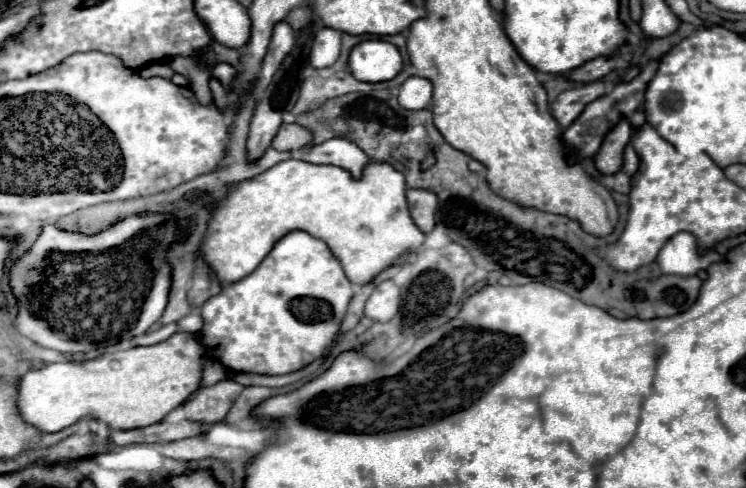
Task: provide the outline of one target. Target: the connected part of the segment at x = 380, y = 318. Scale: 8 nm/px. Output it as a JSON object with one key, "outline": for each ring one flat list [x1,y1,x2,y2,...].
{"outline":[[382,280,370,294,364,314,374,322,388,322,400,308,400,288,394,280]]}

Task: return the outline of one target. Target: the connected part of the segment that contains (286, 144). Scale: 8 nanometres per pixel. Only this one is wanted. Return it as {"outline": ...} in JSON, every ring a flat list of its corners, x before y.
{"outline":[[282,124,278,134,272,140,272,148,276,150,296,150,310,142,310,132,298,124]]}

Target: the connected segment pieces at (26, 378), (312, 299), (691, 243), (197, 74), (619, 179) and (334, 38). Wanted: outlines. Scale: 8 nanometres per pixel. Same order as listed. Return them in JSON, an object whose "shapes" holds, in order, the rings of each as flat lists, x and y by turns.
{"shapes":[[[178,332,166,342,142,348,130,348,126,352,104,356,88,362,56,362,46,364,40,370,28,370,22,376,20,386,20,414,22,418,42,432,58,432,80,418,98,418,116,430,132,430,162,422,174,408,182,406,192,394,202,388,202,364,204,352,194,334]],[[296,230,280,238,250,276,242,278,240,282,226,284,218,296,202,304,200,312,204,318,204,328,198,338,208,356,220,360,234,372,290,374,308,366,312,360,322,358,332,346,352,296,352,284,346,278,338,258,330,252,328,244,310,236,308,232]],[[678,232,662,246,656,260,664,274,694,276,700,270,706,270,712,262,722,260,722,256,716,250,700,254,696,236,690,232]],[[212,46,198,50,190,56,176,56,170,60,170,68,190,80,190,88,196,94,200,104,212,104,212,92,208,86,208,78,212,68,216,66,216,58]],[[620,170,620,172,616,172,616,174,608,176,608,178,604,178,604,184,610,190,614,190,614,192,622,192,622,194,630,192,630,176,624,170]],[[322,28,314,36,312,52,310,52,310,66,314,68,328,68,340,56,340,36,342,32,334,28]]]}

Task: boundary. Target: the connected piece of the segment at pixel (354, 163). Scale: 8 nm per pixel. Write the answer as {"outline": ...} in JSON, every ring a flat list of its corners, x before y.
{"outline":[[332,138,332,140,326,140,324,144,306,148,302,160,312,162,312,164,338,166,338,168,350,172,350,176,354,176,354,178,360,178,366,164,372,162,354,142,350,142,346,138]]}

